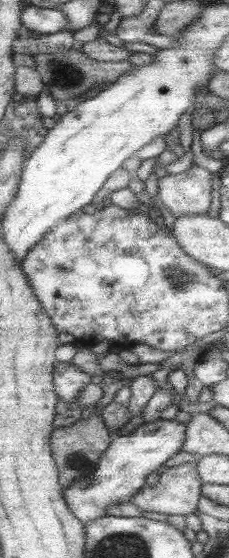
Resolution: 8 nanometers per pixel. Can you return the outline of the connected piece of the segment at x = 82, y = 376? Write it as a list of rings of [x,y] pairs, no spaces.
[[[55,363],[54,390],[58,401],[74,404],[78,400],[80,390],[84,390],[90,383],[91,377],[78,367],[74,367],[71,363]]]

